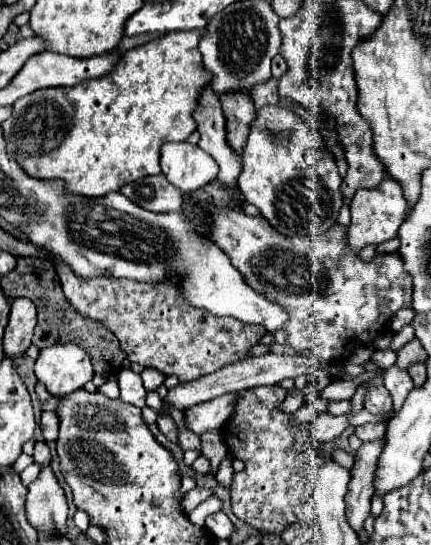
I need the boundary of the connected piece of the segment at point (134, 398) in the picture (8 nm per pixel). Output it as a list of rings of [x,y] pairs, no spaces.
[[[121,369],[119,371],[119,391],[121,391],[121,397],[119,397],[121,401],[135,405],[137,409],[145,407],[147,391],[143,387],[139,373],[133,373],[131,369]]]

